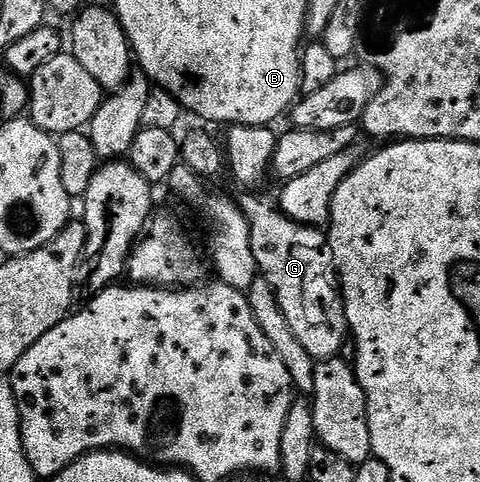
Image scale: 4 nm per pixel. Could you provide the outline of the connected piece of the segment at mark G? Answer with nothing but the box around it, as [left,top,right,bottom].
[237,195,349,361]

